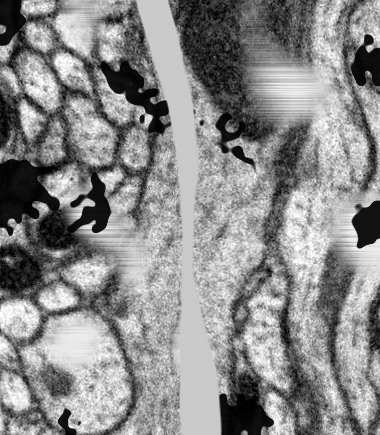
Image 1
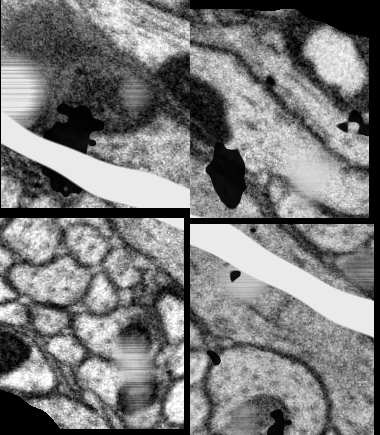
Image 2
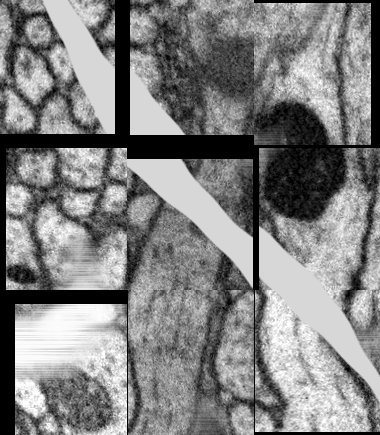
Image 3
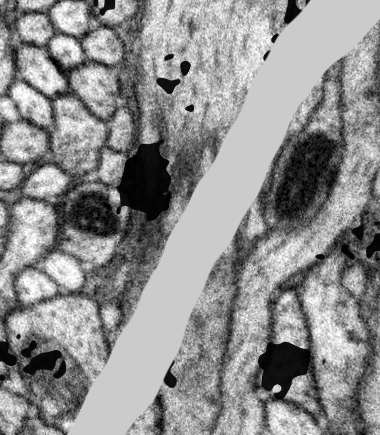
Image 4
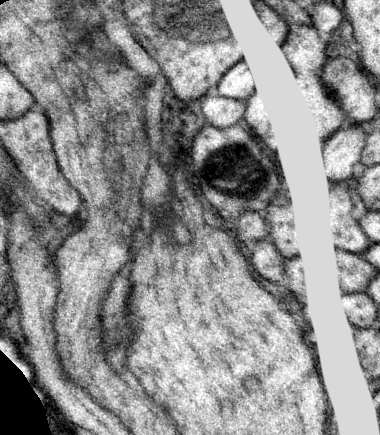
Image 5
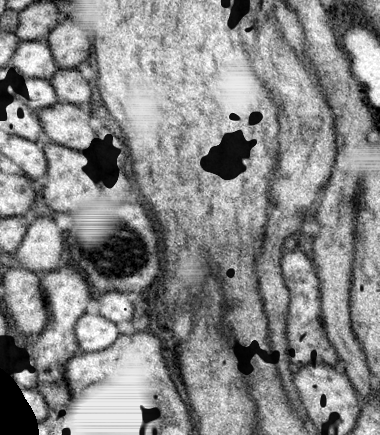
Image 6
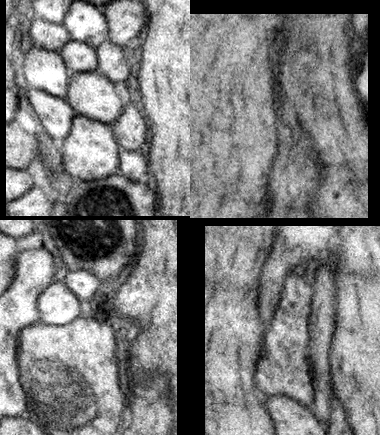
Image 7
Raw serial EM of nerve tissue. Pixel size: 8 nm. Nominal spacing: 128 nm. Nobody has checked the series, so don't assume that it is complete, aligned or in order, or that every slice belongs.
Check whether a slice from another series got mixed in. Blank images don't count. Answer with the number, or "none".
none

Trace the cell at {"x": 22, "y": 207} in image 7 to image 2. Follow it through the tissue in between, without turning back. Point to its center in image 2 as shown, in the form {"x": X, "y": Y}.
{"x": 99, "y": 296}

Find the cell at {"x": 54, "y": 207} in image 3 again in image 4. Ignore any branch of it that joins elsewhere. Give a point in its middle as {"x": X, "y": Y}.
{"x": 34, "y": 223}

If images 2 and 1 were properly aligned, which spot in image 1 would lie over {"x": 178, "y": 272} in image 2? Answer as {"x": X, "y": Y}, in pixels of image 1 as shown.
{"x": 143, "y": 242}

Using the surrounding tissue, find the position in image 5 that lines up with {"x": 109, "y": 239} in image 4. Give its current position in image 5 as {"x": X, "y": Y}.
{"x": 208, "y": 160}

